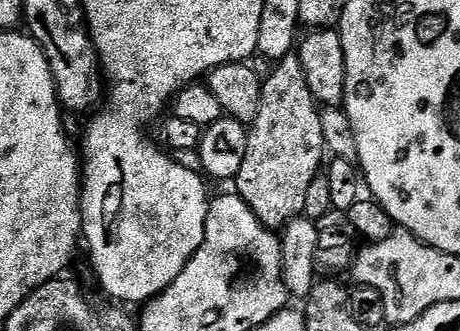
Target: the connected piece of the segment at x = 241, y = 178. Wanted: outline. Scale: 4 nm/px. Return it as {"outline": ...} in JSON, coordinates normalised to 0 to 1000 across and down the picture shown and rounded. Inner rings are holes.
{"outline":[[[646,163],[617,169],[593,202],[596,218],[570,242],[565,341],[539,384],[530,498],[522,498],[522,523],[513,535],[513,583],[576,686],[613,692],[659,647],[670,565],[702,514],[700,477],[709,480],[713,459],[700,387],[700,335],[678,293],[678,269],[670,269],[670,233],[661,233],[661,196],[652,196]]]}

